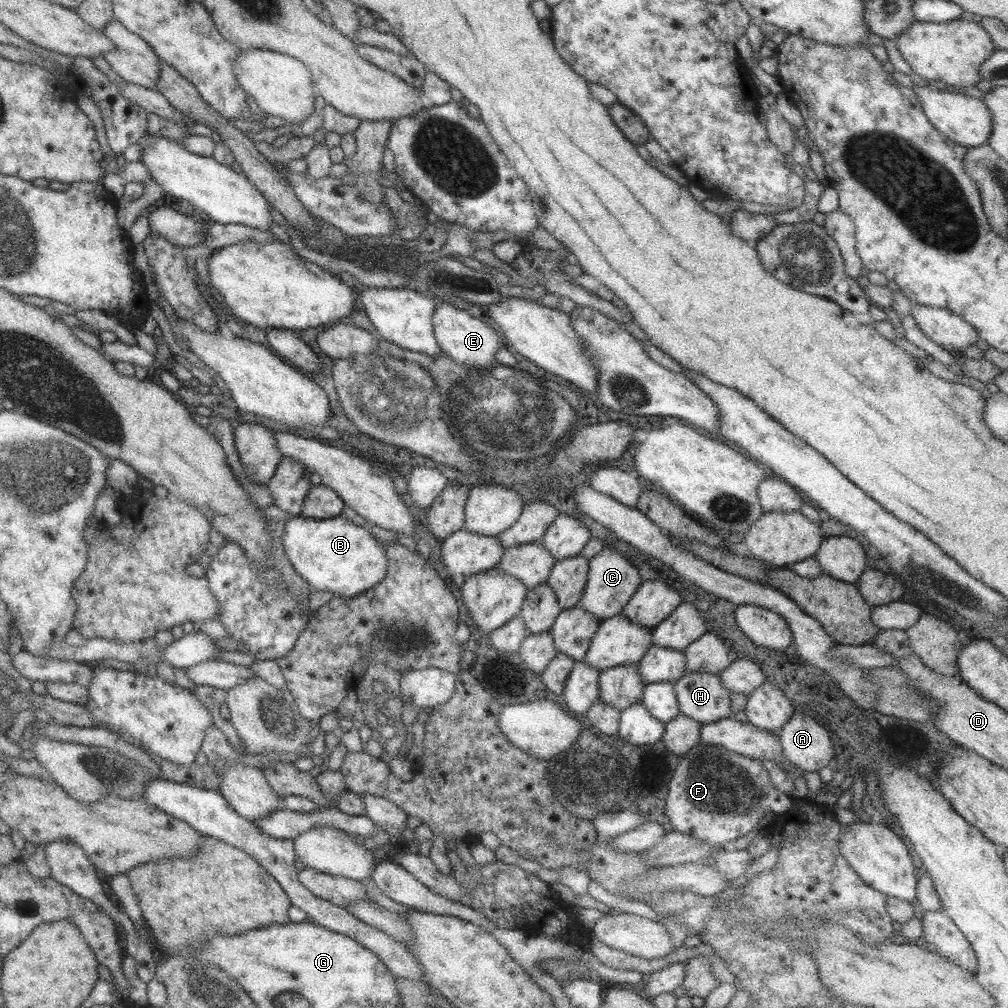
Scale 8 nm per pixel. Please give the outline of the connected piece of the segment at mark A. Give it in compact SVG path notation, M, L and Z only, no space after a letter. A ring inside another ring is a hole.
M796 712L778 733L784 756L806 772L818 772L820 768L832 764L834 744L814 718Z

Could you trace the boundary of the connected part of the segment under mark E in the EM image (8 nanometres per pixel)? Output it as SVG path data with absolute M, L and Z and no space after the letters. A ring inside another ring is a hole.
M437 302L432 314L432 323L434 323L434 335L436 335L438 346L442 347L446 357L454 359L457 363L490 368L496 352L504 347L504 339L502 340L498 332L488 326L486 321L470 315L466 310L456 308L454 304Z

